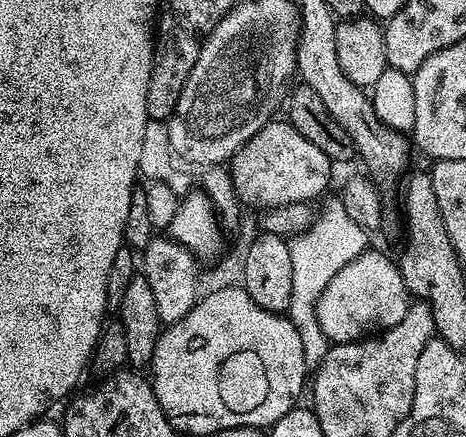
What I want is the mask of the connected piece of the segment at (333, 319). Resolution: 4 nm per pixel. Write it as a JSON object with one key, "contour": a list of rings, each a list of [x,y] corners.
{"contour":[[[367,249],[363,255],[348,261],[324,289],[314,304],[314,312],[320,321],[320,329],[331,344],[357,343],[371,333],[386,331],[400,317],[404,317],[408,306],[408,292],[397,262],[374,249]]]}

